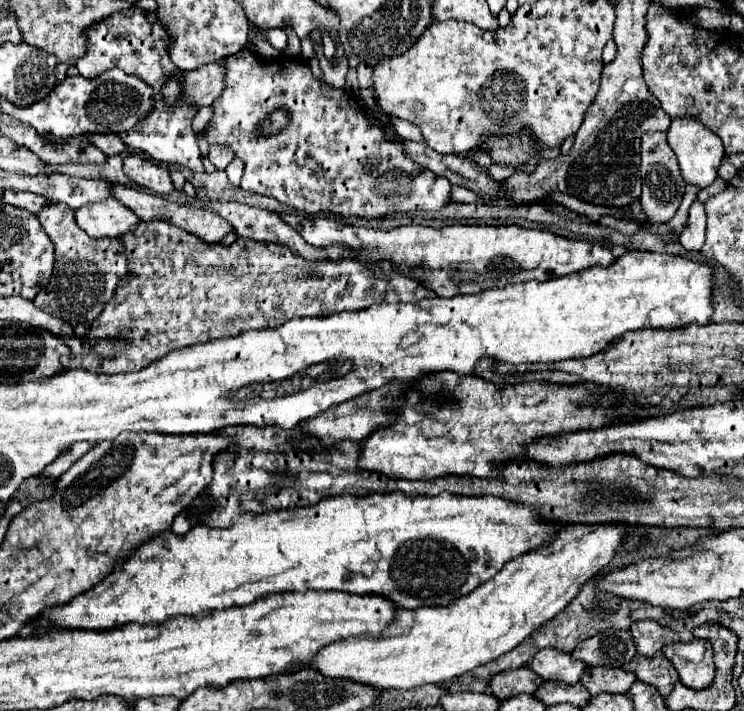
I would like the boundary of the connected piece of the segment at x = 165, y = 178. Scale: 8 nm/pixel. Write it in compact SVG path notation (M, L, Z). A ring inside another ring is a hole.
M138 155L124 157L124 173L130 177L130 181L134 181L138 187L146 191L152 191L158 195L170 195L174 191L168 171Z

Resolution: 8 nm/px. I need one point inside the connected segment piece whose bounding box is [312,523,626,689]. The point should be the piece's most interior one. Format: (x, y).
(434, 644)

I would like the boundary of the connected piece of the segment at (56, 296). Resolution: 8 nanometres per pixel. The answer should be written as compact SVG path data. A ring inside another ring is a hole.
M50 203L40 211L38 219L54 243L56 263L50 279L50 291L40 291L34 299L34 305L70 323L80 323L82 319L86 323L92 323L100 315L104 305L114 297L118 283L128 273L126 249L122 239L88 237L86 233L82 233L78 223L74 223L74 211L64 203ZM46 295L50 295L50 301L44 299Z

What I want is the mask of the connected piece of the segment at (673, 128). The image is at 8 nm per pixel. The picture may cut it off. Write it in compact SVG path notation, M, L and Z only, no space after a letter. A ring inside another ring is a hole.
M692 117L672 119L672 125L670 125L670 129L668 129L666 135L668 135L668 143L670 143L672 151L678 157L680 171L682 171L682 177L686 179L686 183L696 185L700 189L708 187L716 179L720 159L724 157L722 139L718 139L718 135L714 135L712 131L708 131L706 127L702 127L702 123L698 123Z

